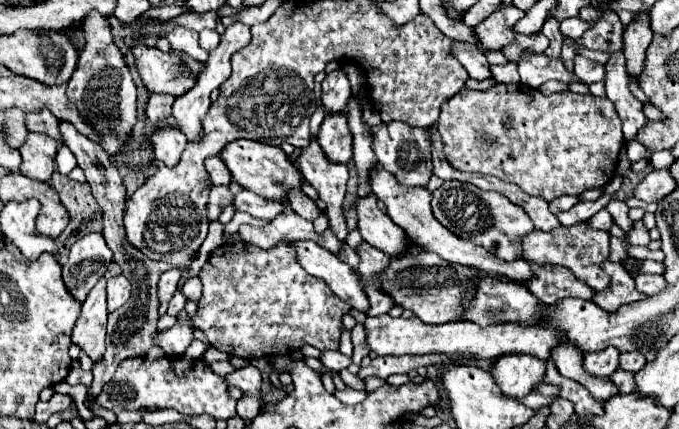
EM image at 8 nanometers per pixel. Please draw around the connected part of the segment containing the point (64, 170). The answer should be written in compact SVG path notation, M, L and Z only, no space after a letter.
M61 146L61 148L59 148L59 152L57 152L57 156L55 156L55 162L57 162L59 174L63 174L63 176L69 176L69 172L77 166L77 160L75 160L73 152L71 152L67 146Z

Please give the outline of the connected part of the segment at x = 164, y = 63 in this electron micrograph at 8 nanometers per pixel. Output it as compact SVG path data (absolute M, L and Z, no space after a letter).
M137 44L133 48L133 56L135 68L139 70L139 76L149 92L181 96L183 92L191 90L197 82L197 78L191 72L181 68L183 62L175 54Z

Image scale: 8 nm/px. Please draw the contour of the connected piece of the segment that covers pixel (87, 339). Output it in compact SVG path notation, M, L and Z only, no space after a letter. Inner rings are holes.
M101 278L87 300L83 302L81 316L73 328L73 344L79 346L93 362L99 362L105 352L105 326L107 326L107 298L105 298L107 280Z

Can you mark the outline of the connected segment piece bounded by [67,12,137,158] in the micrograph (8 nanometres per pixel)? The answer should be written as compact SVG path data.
M91 12L87 24L83 24L83 32L87 32L87 44L83 52L79 52L79 64L67 84L67 96L79 112L83 112L85 120L99 128L103 136L101 148L115 158L119 156L119 148L123 148L123 140L127 140L133 124L137 122L137 90L131 72L123 62L123 54L113 42L109 20L99 16L99 12Z

